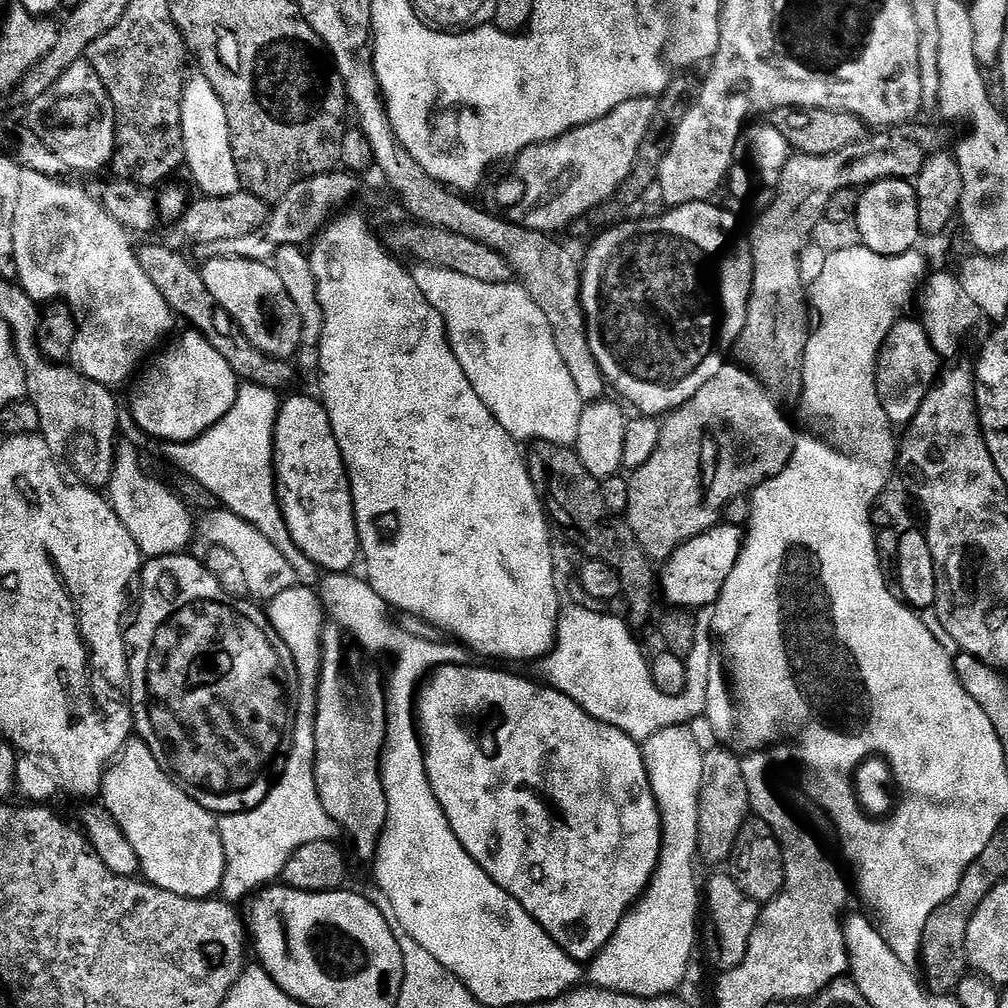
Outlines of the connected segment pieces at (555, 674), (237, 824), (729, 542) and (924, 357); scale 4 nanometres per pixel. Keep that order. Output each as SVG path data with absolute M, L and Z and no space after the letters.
M568 608L559 613L556 622L555 643L551 651L543 657L545 685L566 694L582 711L590 714L603 724L609 724L632 740L643 742L650 739L656 732L665 728L675 728L684 716L684 704L676 694L663 690L657 691L657 696L648 696L644 689L644 656L638 645L632 641L628 628L616 616L607 616L604 612L595 612L592 608Z
M311 759L304 760L301 764L292 764L288 769L284 772L284 777L277 779L275 783L273 783L272 787L268 789L268 797L258 805L257 808L249 808L243 812L234 812L231 814L224 814L219 817L218 820L218 831L220 834L220 842L221 848L224 851L224 872L223 872L223 880L220 882L219 895L229 901L229 902L237 902L236 900L240 900L245 897L247 899L252 893L255 893L257 890L263 889L265 886L271 885L273 883L272 880L281 875L284 871L284 863L288 861L293 852L297 852L298 849L302 847L304 844L309 844L310 842L314 842L315 840L328 840L330 834L328 831L333 830L334 823L331 818L328 817L323 808L320 805L318 800L318 795L316 793L316 784L315 778L313 776L313 761Z
M724 522L717 523L693 540L681 544L673 550L672 555L663 561L664 569L658 572L658 586L664 591L669 605L680 610L693 610L715 605L720 599L720 591L730 574L734 570L734 561L740 556L742 547L741 529L731 528Z
M901 318L895 321L883 333L878 344L878 351L874 356L874 393L876 392L877 398L880 399L881 410L892 420L902 412L902 404L898 401L898 396L900 394L923 395L941 371L941 357L932 348L923 326L917 319L908 319Z

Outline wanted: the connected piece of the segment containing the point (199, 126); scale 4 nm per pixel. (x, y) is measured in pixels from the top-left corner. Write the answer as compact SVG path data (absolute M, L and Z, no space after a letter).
M197 78L185 81L180 92L180 135L184 146L185 167L188 168L201 195L230 196L238 190L238 180L234 175L231 157L220 156L220 147L231 143L225 107L218 94L208 87L207 80Z

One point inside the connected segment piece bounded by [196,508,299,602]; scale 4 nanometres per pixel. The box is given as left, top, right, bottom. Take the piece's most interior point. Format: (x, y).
(266, 574)

